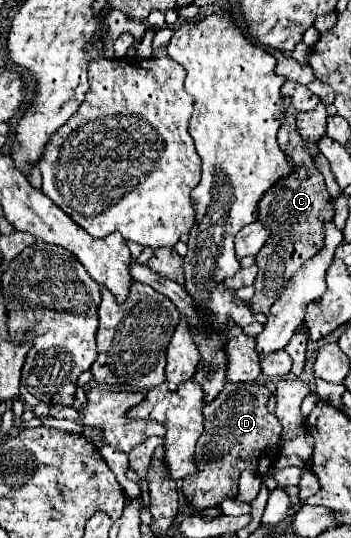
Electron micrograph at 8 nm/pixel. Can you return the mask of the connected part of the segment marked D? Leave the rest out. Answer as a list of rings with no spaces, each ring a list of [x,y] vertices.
[[[224,383],[218,397],[204,407],[204,433],[196,445],[198,473],[182,481],[182,493],[192,503],[194,513],[204,507],[220,505],[228,497],[238,493],[238,477],[242,471],[264,475],[274,463],[280,449],[282,425],[276,415],[268,413],[266,403],[270,391],[260,383]]]

